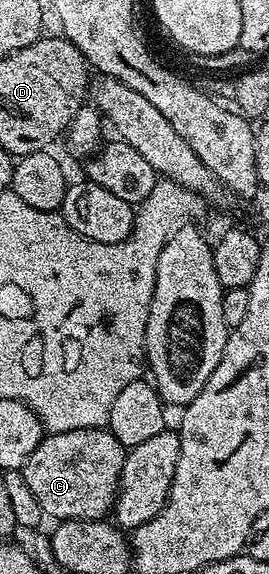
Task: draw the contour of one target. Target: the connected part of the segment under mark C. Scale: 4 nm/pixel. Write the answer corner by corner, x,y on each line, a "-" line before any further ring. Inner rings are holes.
106,427
50,433
32,449
21,472
46,517
105,520
114,510
127,450

